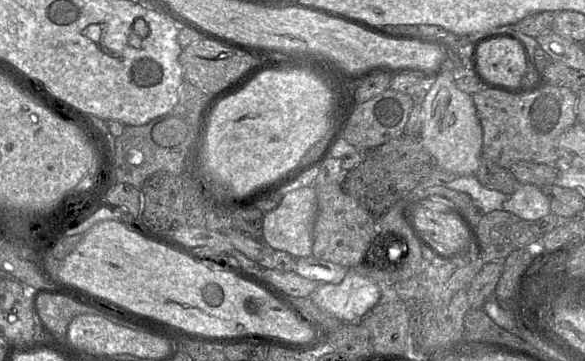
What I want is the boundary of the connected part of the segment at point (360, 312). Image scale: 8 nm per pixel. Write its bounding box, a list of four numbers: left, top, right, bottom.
[310,270,381,322]

